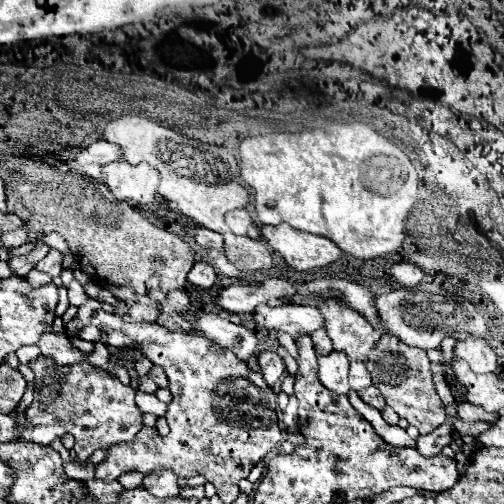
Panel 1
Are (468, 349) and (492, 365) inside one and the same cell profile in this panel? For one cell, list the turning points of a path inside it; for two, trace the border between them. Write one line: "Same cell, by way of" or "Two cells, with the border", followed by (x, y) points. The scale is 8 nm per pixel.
Same cell, by way of (491, 365)

